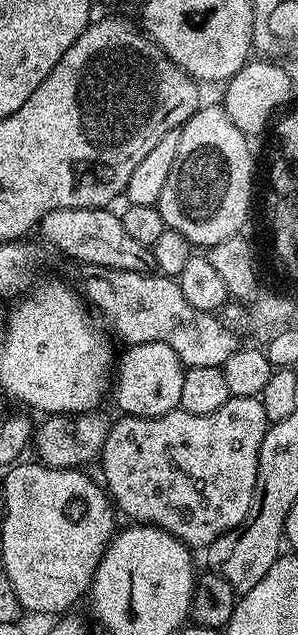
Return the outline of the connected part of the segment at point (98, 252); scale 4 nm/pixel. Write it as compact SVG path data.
M61 208L57 212L49 212L40 219L39 233L49 245L60 250L67 258L75 262L87 262L88 267L108 266L110 270L125 272L141 272L150 274L155 270L155 261L150 246L137 244L121 228L119 214L111 208Z

